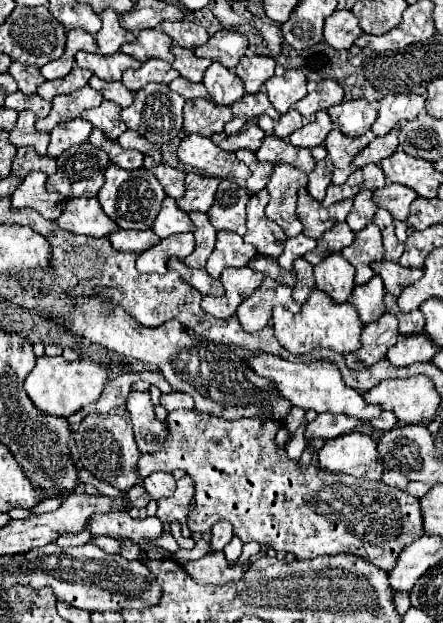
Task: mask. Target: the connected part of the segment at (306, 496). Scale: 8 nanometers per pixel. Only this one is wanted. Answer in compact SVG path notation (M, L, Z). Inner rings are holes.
M176 410L176 412L170 412L166 416L166 426L168 426L168 438L166 442L162 444L162 450L154 452L154 454L142 454L140 456L140 462L138 462L138 472L140 472L140 478L146 478L154 472L164 472L164 470L184 470L186 474L190 474L194 478L194 484L196 484L196 508L190 512L188 516L188 528L190 532L196 532L196 534L202 534L206 530L210 530L218 520L228 520L232 522L234 526L234 534L242 540L242 542L258 542L258 544L264 544L264 546L272 546L274 550L278 552L292 552L298 560L312 560L316 556L324 556L324 554L354 554L354 556L360 556L368 562L372 562L374 566L390 572L394 562L398 560L398 554L410 544L414 542L416 538L424 536L422 534L422 508L418 506L418 498L410 496L406 490L400 490L400 488L394 488L394 486L388 486L384 484L382 480L362 480L362 478L350 478L346 474L330 474L328 470L318 470L316 466L316 460L318 460L318 452L312 454L312 464L302 470L298 460L290 460L288 454L286 454L286 448L284 446L278 446L274 442L274 436L278 434L278 430L284 426L282 422L274 422L270 418L238 418L238 420L224 420L224 418L218 418L218 416L210 416L210 414L204 414L204 412L196 412L196 410Z

